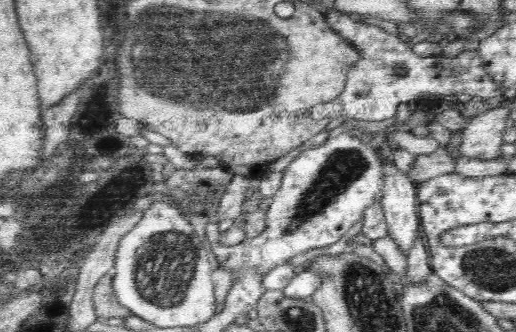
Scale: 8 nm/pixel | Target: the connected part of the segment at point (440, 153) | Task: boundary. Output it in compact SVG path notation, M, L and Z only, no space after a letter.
M439 147L433 153L418 155L408 177L419 185L429 179L451 173L456 173L456 162L447 154L445 148Z

